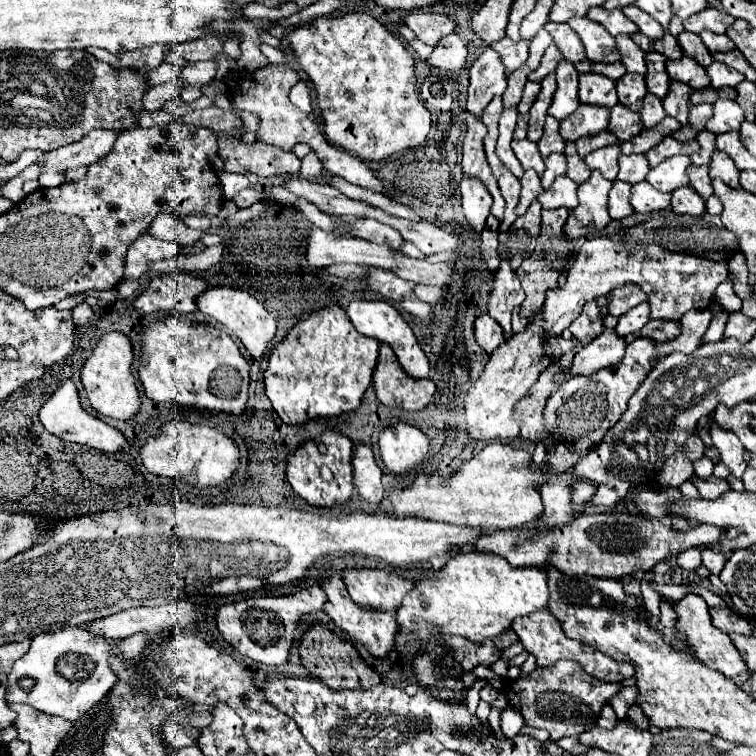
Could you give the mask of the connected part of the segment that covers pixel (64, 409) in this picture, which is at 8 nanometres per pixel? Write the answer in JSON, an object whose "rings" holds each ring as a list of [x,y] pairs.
{"rings":[[[67,379],[51,397],[49,401],[45,401],[39,409],[39,421],[43,423],[43,427],[61,437],[63,441],[71,441],[71,443],[79,443],[79,445],[87,445],[91,449],[97,449],[97,451],[107,451],[107,453],[117,453],[123,445],[125,445],[125,437],[113,429],[111,425],[99,421],[97,417],[89,415],[81,403],[79,403],[79,395],[77,395],[77,389],[73,385],[71,379]]]}

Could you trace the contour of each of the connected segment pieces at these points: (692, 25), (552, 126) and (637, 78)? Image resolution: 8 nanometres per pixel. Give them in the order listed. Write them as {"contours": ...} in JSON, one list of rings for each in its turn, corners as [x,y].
{"contours":[[[[707,7],[707,9],[703,9],[701,13],[691,15],[691,17],[685,21],[685,29],[687,29],[687,31],[693,31],[693,33],[701,33],[703,29],[711,29],[711,31],[715,31],[715,33],[725,33],[727,27],[733,25],[733,23],[735,23],[735,19],[731,19],[731,15],[727,15],[725,11]]],[[[551,115],[545,121],[545,131],[543,131],[543,137],[537,145],[539,145],[539,153],[543,155],[543,159],[551,153],[563,153],[565,141],[559,135],[559,121],[553,119]]],[[[627,73],[617,81],[617,97],[619,103],[629,107],[631,111],[639,111],[639,107],[643,105],[643,97],[647,95],[647,85],[645,85],[645,77],[643,75],[635,75],[635,73]]]]}

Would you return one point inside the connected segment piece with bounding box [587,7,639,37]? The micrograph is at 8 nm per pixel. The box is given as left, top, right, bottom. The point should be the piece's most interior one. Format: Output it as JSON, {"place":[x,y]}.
{"place":[615,21]}

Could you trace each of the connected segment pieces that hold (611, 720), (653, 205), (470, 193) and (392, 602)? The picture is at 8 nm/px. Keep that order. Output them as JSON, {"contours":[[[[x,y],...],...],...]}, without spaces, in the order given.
{"contours":[[[[603,705],[603,713],[599,715],[599,727],[605,727],[605,729],[613,729],[619,721],[619,717],[615,715],[615,711],[609,707],[609,705]]],[[[643,181],[631,187],[631,207],[635,213],[653,213],[663,211],[671,203],[671,193],[661,193],[651,187],[651,183]]],[[[463,177],[459,189],[461,189],[461,207],[463,207],[465,221],[467,221],[469,229],[475,235],[479,235],[489,217],[493,199],[491,199],[489,191],[483,187],[483,183],[479,183],[479,179]]],[[[351,568],[343,569],[341,575],[351,599],[357,605],[387,611],[391,615],[395,615],[395,609],[409,589],[413,589],[413,581],[384,570]]]]}

